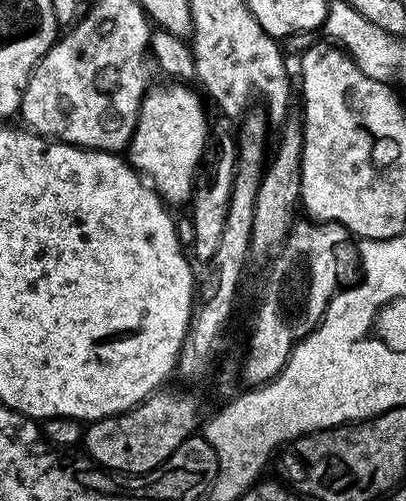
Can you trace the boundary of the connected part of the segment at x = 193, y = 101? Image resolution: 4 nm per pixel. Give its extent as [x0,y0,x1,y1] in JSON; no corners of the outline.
[127,84,208,203]

